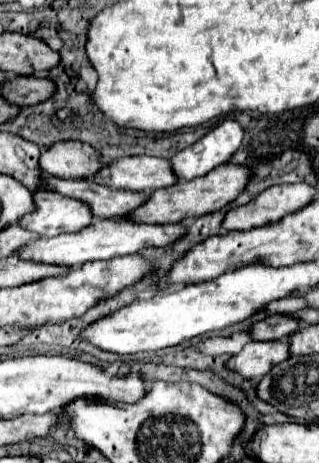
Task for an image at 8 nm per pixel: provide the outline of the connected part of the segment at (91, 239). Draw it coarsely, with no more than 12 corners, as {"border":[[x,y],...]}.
{"border":[[97,220],[23,246],[21,260],[81,266],[175,244],[185,224]]}

